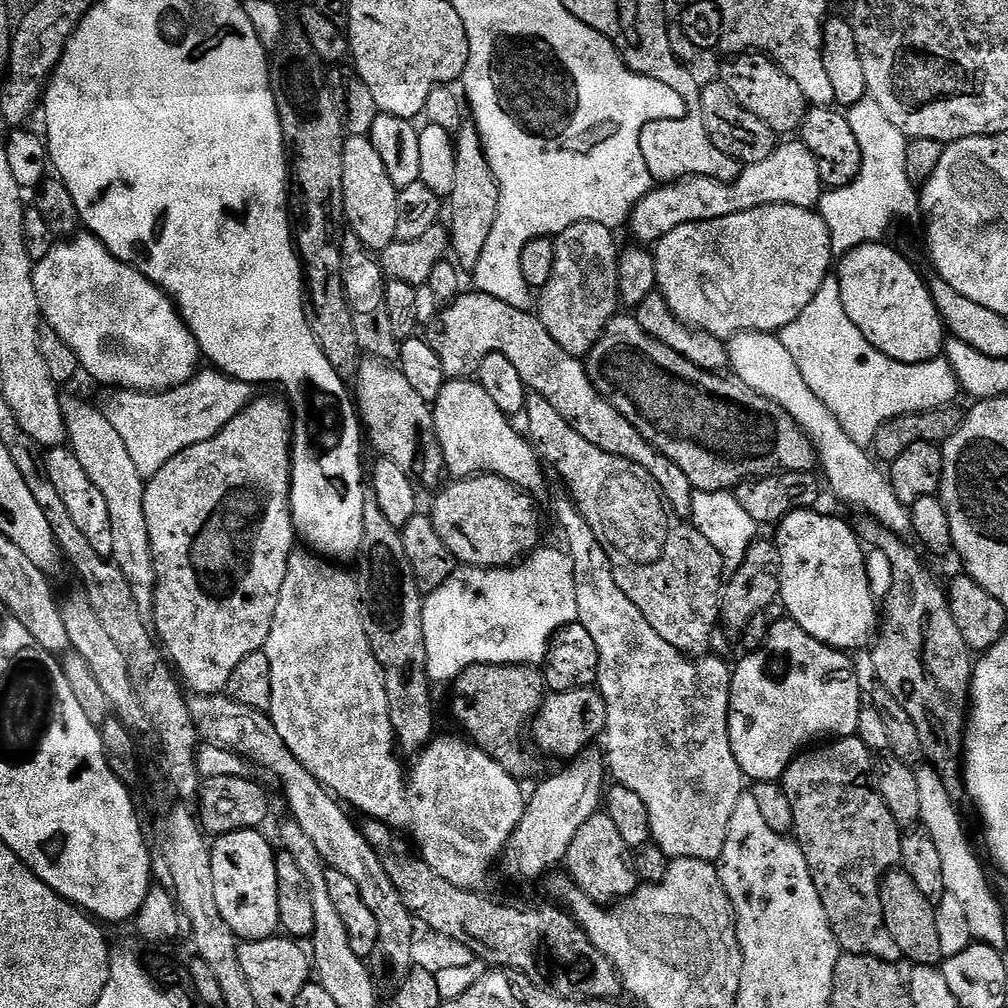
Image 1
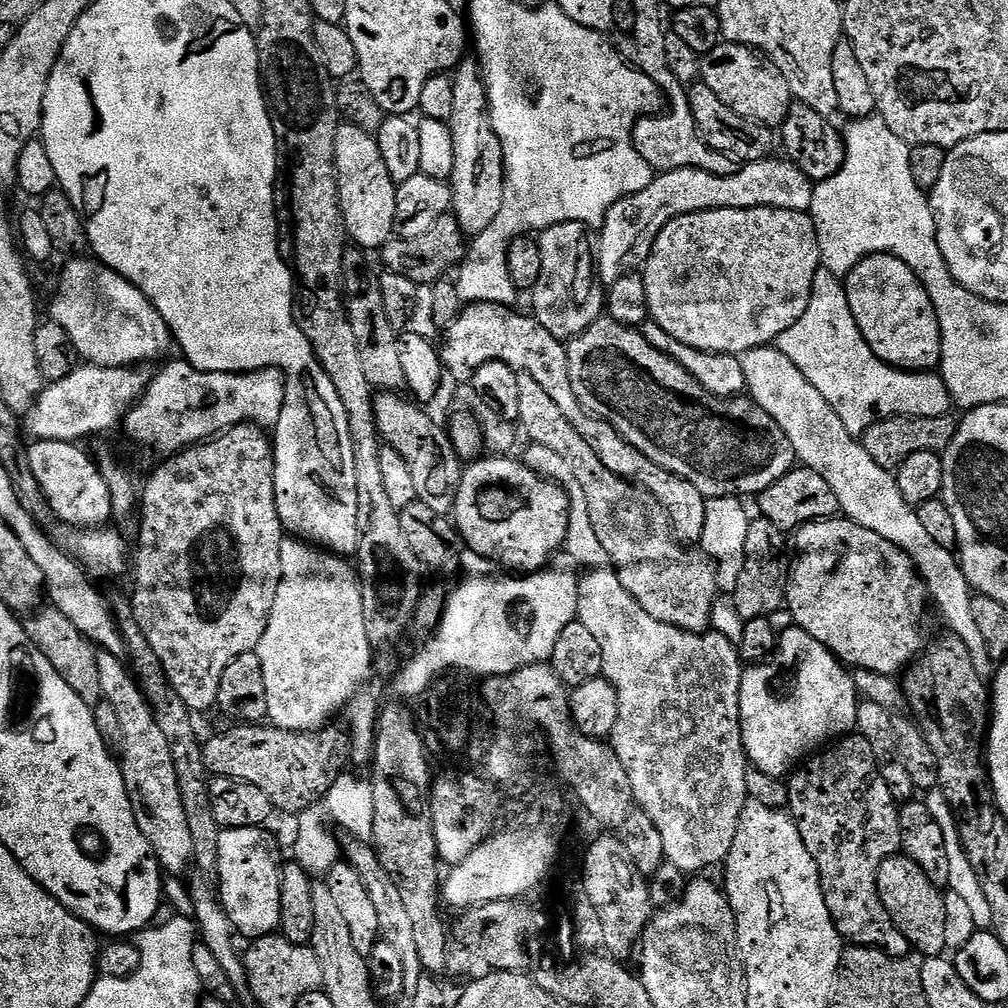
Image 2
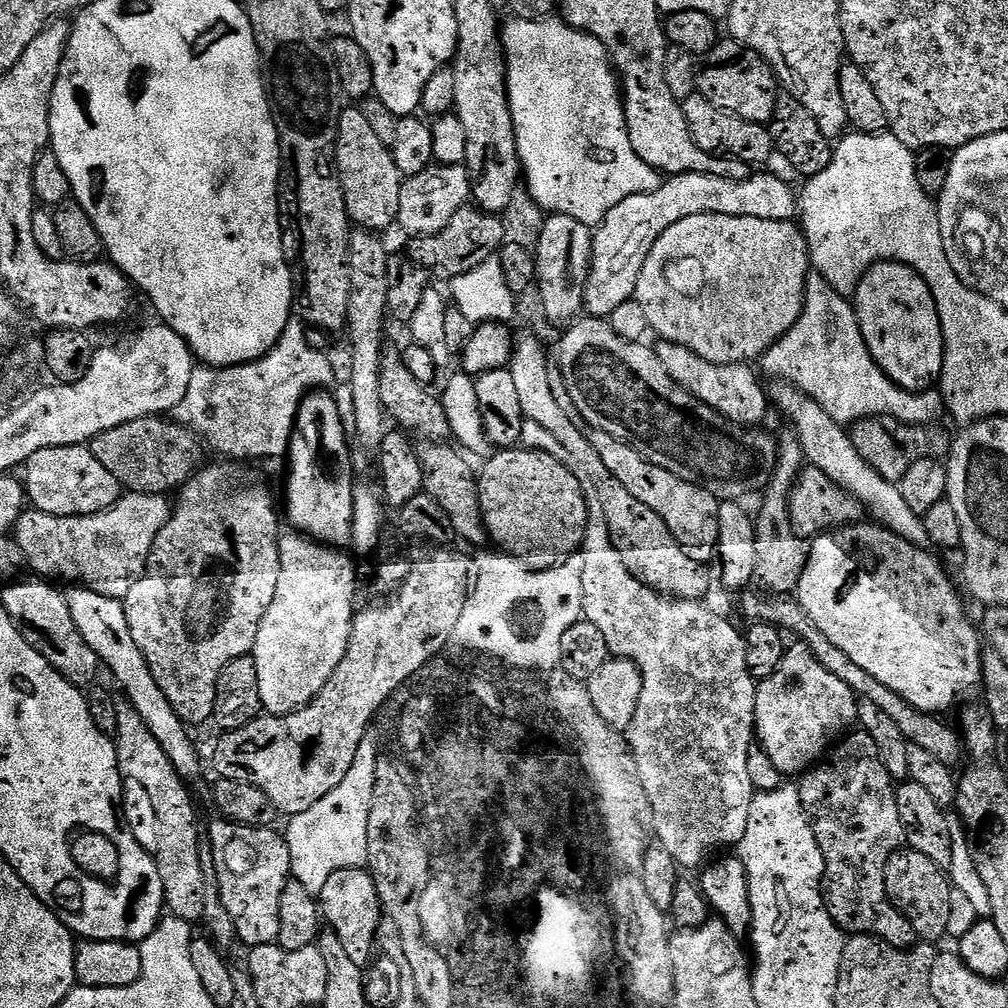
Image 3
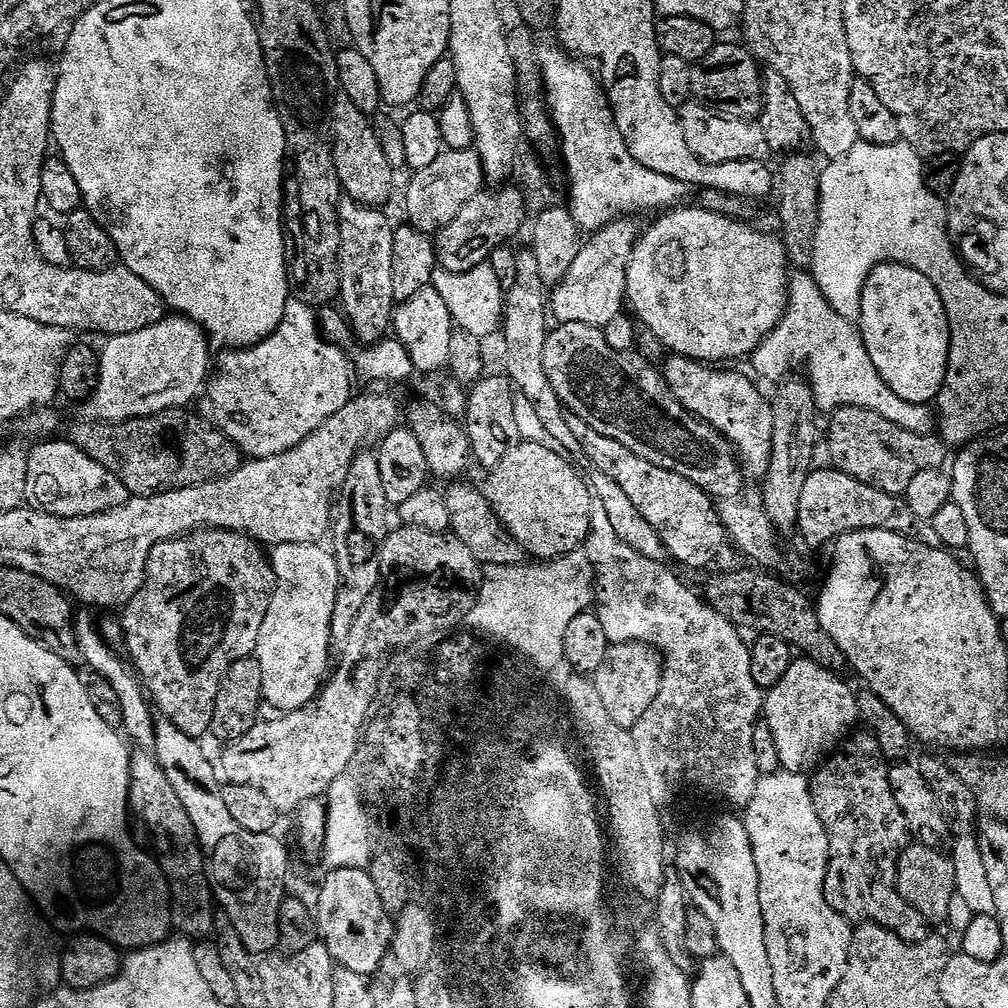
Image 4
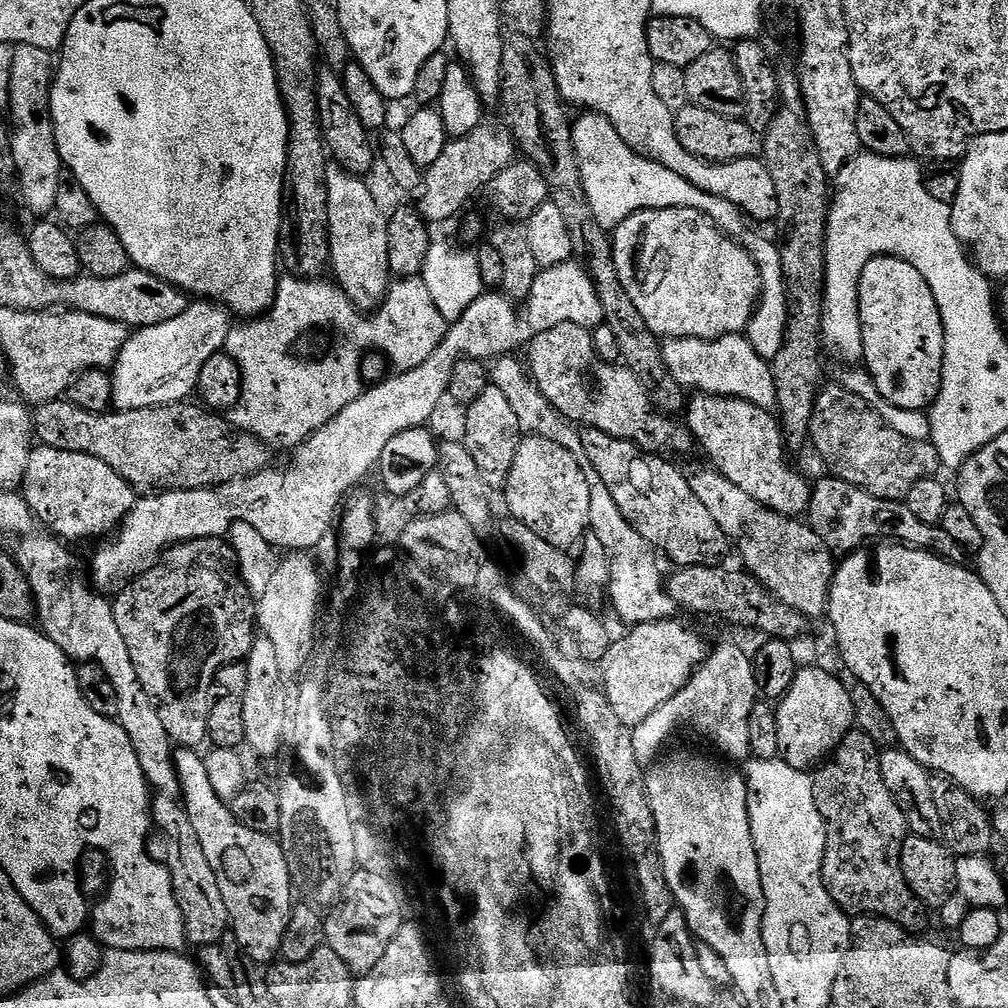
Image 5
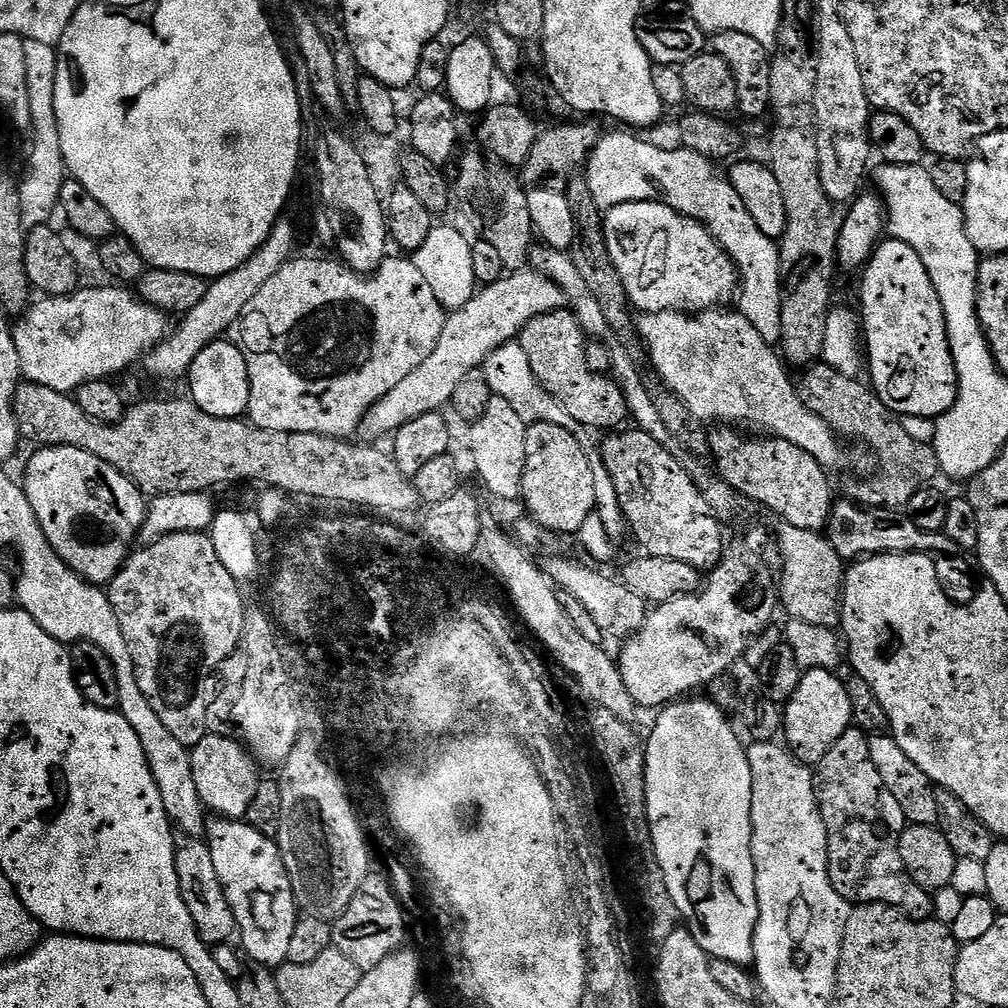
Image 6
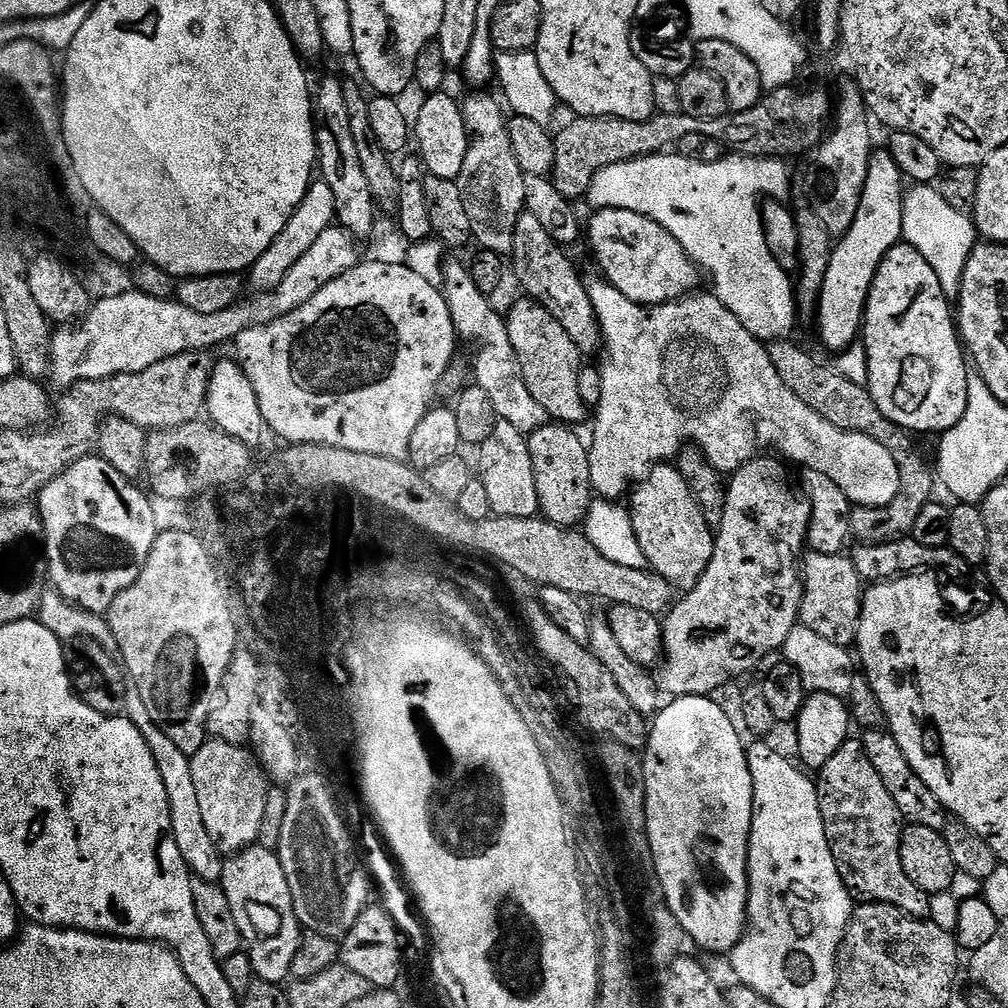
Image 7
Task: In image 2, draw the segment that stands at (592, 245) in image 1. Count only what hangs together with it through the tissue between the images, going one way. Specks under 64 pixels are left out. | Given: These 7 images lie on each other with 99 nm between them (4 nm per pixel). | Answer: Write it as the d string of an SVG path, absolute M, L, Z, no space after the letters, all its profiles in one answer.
M567 220L558 226L550 226L538 236L542 250L542 274L530 293L530 312L561 342L582 335L606 312L606 292L598 279L594 244L591 239L588 241L588 235L590 232L585 225Z

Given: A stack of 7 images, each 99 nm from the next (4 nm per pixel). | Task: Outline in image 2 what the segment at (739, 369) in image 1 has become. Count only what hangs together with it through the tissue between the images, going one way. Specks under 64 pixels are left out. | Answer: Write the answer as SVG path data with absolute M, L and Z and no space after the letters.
M775 346L755 348L739 357L744 375L744 387L747 395L778 426L782 426L782 434L790 438L790 446L794 450L797 461L803 467L814 470L814 474L822 474L834 490L834 498L838 498L840 512L858 526L866 526L866 530L874 530L878 538L886 538L912 560L927 595L936 603L942 619L948 623L947 631L957 636L966 646L970 654L970 662L974 662L974 670L985 678L994 672L994 661L988 652L986 642L982 642L982 634L974 623L972 606L973 590L966 582L966 574L960 568L957 553L951 548L938 546L930 534L926 534L916 508L902 498L902 490L898 490L895 475L889 469L878 466L870 454L866 454L863 443L842 426L842 418L834 414L830 402L810 386L806 374L786 358Z

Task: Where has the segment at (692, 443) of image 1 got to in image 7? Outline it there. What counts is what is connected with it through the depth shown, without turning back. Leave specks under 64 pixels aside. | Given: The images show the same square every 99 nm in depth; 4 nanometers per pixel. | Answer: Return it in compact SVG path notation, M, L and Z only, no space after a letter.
M531 298L523 299L506 312L506 327L526 390L534 394L534 402L538 402L538 406L542 406L553 421L580 426L576 424L590 416L589 405L588 408L584 405L584 396L580 393L582 349L566 325L558 322L558 318L549 314L548 309Z

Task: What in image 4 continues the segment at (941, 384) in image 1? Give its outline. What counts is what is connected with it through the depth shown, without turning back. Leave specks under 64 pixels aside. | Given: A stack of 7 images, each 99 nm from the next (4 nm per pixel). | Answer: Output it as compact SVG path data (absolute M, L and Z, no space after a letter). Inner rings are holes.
M809 290L809 292L793 291L788 298L788 312L790 315L785 314L780 319L779 326L752 351L750 363L752 363L753 370L751 369L751 371L761 381L763 381L762 379L773 380L773 382L787 380L795 373L792 372L795 368L800 368L803 364L808 364L806 379L810 387L812 387L817 409L821 413L831 414L838 408L858 406L866 410L874 410L880 415L880 419L885 425L899 428L902 432L918 434L919 436L933 435L934 416L933 413L932 416L928 413L930 411L929 405L902 402L902 398L898 398L898 394L894 394L894 390L890 390L890 386L886 386L886 382L882 382L878 370L874 370L874 362L870 362L870 354L866 354L866 346L864 345L864 339L862 338L859 327L853 321L842 318L842 314L838 314L838 310L829 308L827 302L824 301L823 294L815 290ZM815 312L826 313L824 324L795 324L791 320L791 316L796 320L804 320L807 316L814 315Z

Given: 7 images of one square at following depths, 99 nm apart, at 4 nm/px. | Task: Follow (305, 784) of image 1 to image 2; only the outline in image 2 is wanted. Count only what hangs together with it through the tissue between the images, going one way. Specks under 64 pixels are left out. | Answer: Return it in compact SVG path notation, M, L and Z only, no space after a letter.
M352 842L346 848L347 863L352 865L354 870L358 870L358 878L362 878L362 886L366 887L366 892L373 903L374 910L377 911L379 934L381 941L391 945L401 957L404 969L403 997L412 999L418 990L418 982L424 975L423 968L418 956L418 950L413 937L411 919L407 915L407 909L399 895L397 887L390 879L390 874L382 867L382 862L378 862L376 849L364 842Z

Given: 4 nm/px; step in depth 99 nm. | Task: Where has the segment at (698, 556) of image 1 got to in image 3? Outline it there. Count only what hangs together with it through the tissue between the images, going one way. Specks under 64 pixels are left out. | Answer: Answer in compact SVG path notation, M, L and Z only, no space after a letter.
M528 332L515 337L512 358L507 369L514 378L514 390L518 394L518 402L522 402L525 421L532 423L533 420L542 431L549 432L560 443L559 451L583 473L586 480L588 475L587 483L590 488L592 483L592 488L600 499L599 511L608 526L608 535L612 537L612 547L620 553L628 567L639 574L645 584L649 584L661 594L681 600L700 600L708 588L708 576L704 573L705 565L693 560L676 543L666 522L662 522L662 518L658 518L658 514L654 514L650 506L642 506L642 502L638 502L638 498L634 498L634 494L630 494L630 490L626 490L626 486L619 484L610 474L610 470L606 470L602 458L598 458L594 446L590 446L590 442L584 436L584 428L577 421L566 418L566 410L558 406L554 390L550 390L550 362L547 360L538 337L531 336Z

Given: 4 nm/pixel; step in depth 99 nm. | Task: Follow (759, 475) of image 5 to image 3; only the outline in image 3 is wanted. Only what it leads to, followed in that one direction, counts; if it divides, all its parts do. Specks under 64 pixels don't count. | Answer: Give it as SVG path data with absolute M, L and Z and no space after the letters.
M657 339L654 344L654 351L658 362L666 366L666 374L678 382L694 398L698 398L706 406L710 406L719 416L724 416L736 424L745 426L756 426L760 419L770 412L770 396L760 385L756 377L755 367L748 364L715 364L706 362L706 358L698 358L686 346L678 346L669 340Z

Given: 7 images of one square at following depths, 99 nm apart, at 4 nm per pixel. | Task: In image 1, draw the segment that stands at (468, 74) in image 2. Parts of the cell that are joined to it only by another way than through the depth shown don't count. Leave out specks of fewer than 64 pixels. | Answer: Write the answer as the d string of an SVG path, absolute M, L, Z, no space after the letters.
M461 123L454 134L456 157L454 158L454 190L446 198L446 208L452 211L450 223L450 252L461 269L475 269L482 250L486 250L486 238L494 230L494 218L498 218L498 182L490 170L484 153L480 131L475 123Z

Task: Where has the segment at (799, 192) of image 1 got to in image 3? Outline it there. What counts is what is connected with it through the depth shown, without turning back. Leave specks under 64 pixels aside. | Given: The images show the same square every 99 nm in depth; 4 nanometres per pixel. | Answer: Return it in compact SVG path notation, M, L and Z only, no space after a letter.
M760 170L757 174L750 174L744 180L731 180L725 176L715 176L705 172L687 172L681 176L668 176L665 184L657 186L653 192L641 190L630 198L618 202L606 214L603 222L596 225L592 240L592 269L588 272L588 281L583 281L584 294L583 311L592 318L611 318L614 310L622 306L622 302L633 299L636 294L636 274L642 270L654 242L674 222L694 214L726 214L727 216L745 216L746 218L770 218L771 220L795 221L798 216L798 192L791 188L780 176Z

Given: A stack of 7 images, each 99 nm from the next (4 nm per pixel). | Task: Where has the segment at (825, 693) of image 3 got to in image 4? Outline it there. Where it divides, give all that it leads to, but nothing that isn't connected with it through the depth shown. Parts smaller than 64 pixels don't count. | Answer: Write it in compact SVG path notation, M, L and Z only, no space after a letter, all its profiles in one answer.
M796 658L790 670L786 670L782 682L767 689L762 720L770 726L770 730L774 730L774 742L778 745L778 758L783 771L815 772L857 727L860 720L857 693L852 692L844 678L818 666L813 660Z

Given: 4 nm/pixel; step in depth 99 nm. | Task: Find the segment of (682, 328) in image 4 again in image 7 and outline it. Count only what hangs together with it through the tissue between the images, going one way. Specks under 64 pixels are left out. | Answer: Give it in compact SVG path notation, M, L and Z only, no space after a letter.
M602 208L591 213L592 221L586 224L586 240L592 243L592 252L596 255L596 260L600 263L603 275L609 284L626 298L630 298L639 304L668 304L672 300L678 300L681 296L686 296L697 291L696 283L702 280L695 262L682 250L682 246L669 234L665 228L658 226L650 218L642 214L634 214L628 208Z

